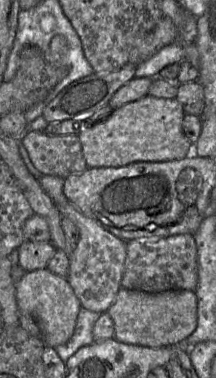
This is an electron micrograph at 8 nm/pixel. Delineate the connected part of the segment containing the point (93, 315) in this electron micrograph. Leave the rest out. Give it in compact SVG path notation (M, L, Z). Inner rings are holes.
M81 308L77 317L74 334L71 339L62 345L55 347L59 357L66 362L80 348L95 342L93 327L101 313Z

